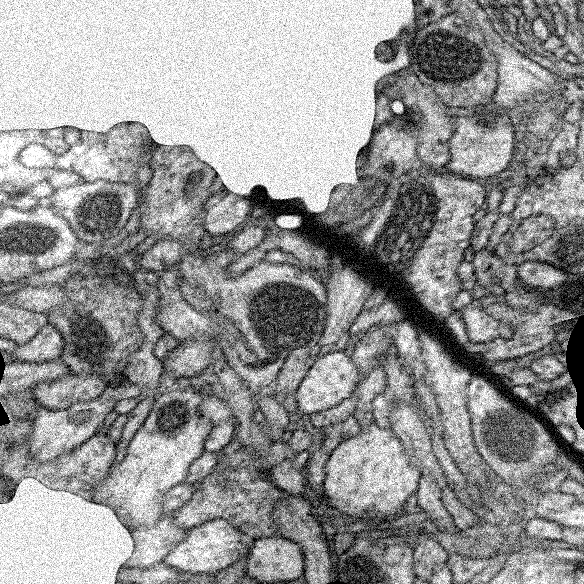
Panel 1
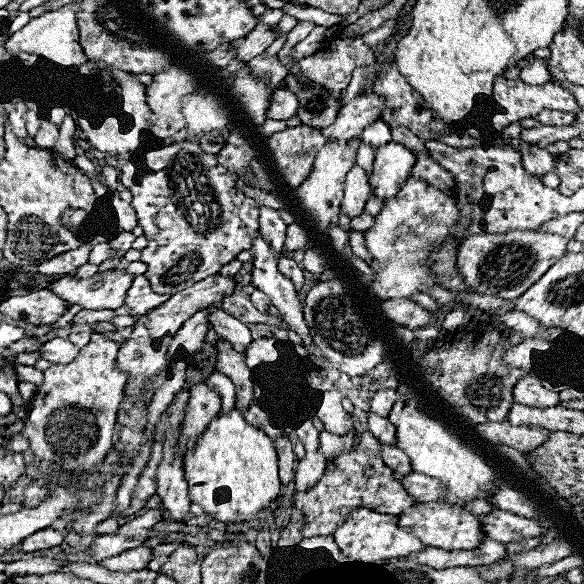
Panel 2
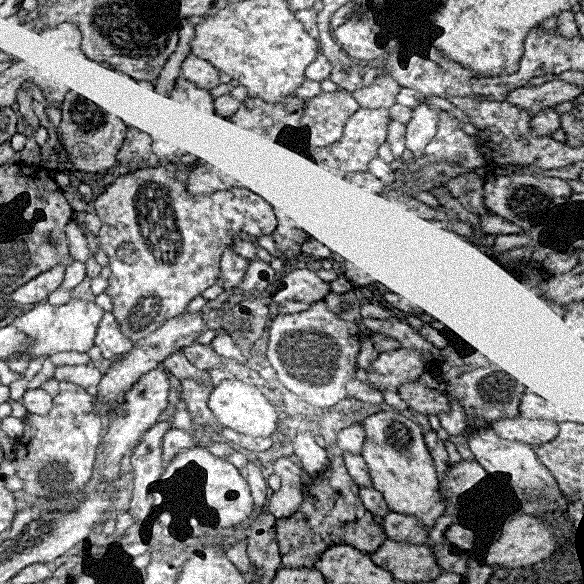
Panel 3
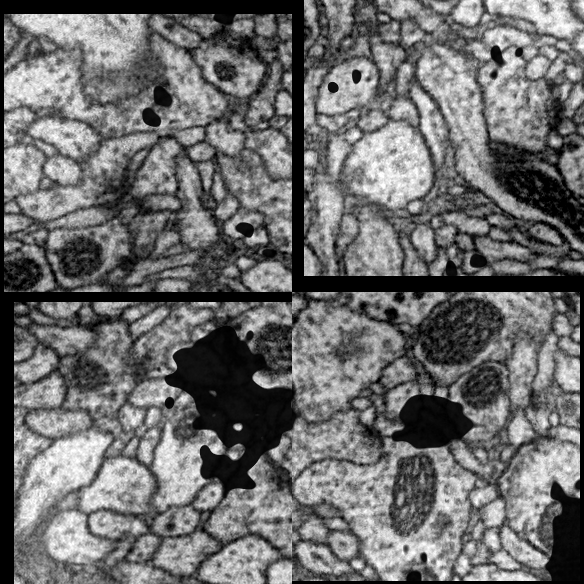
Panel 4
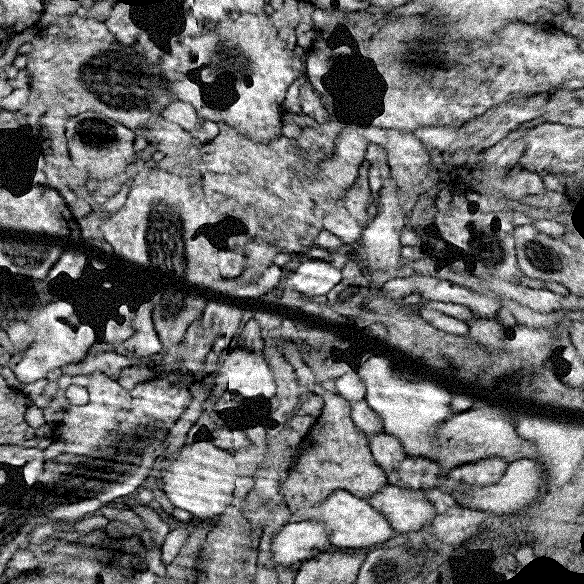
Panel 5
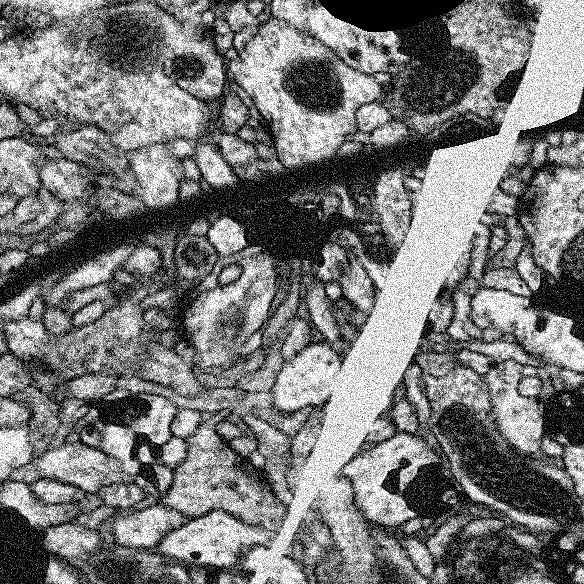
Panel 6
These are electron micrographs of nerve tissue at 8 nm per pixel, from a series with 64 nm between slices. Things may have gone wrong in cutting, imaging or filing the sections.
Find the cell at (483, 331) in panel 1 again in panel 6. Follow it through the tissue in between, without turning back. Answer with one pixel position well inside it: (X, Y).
(553, 334)

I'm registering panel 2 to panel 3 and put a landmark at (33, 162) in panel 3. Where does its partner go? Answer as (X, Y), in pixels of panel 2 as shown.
(49, 142)

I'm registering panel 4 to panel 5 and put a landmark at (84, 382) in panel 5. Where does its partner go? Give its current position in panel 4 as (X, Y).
(530, 54)

